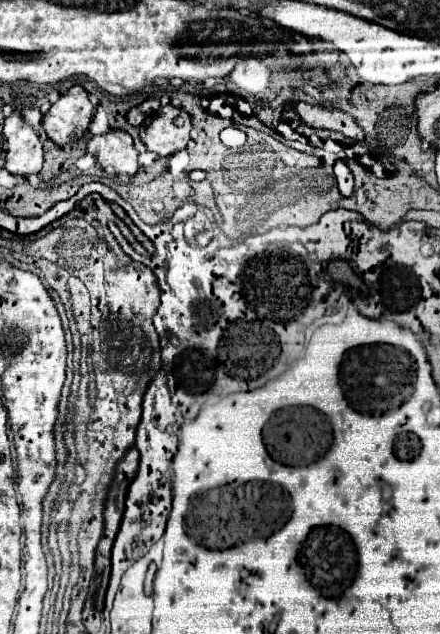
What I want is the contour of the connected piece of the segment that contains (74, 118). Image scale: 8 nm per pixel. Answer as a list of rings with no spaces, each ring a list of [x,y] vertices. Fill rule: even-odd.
[[[83,86],[69,88],[43,116],[43,128],[55,144],[67,144],[81,138],[95,114],[95,106],[89,102],[89,94]]]

